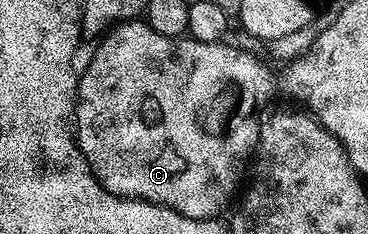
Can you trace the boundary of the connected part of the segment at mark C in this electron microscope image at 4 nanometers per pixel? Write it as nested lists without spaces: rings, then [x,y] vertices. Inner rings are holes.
[[[123,20],[112,25],[102,35],[103,43],[95,50],[91,63],[82,67],[77,78],[77,101],[73,115],[73,126],[77,131],[79,151],[87,158],[87,163],[95,171],[95,178],[110,194],[119,198],[133,198],[137,202],[151,202],[155,206],[167,206],[176,210],[181,216],[190,218],[220,217],[219,213],[231,202],[235,189],[239,186],[239,177],[247,166],[247,157],[256,153],[259,144],[261,117],[259,106],[263,106],[277,94],[276,71],[271,71],[261,59],[247,50],[238,50],[235,46],[227,46],[226,41],[202,42],[190,36],[170,38],[161,36],[161,32],[153,32],[143,20]]]

